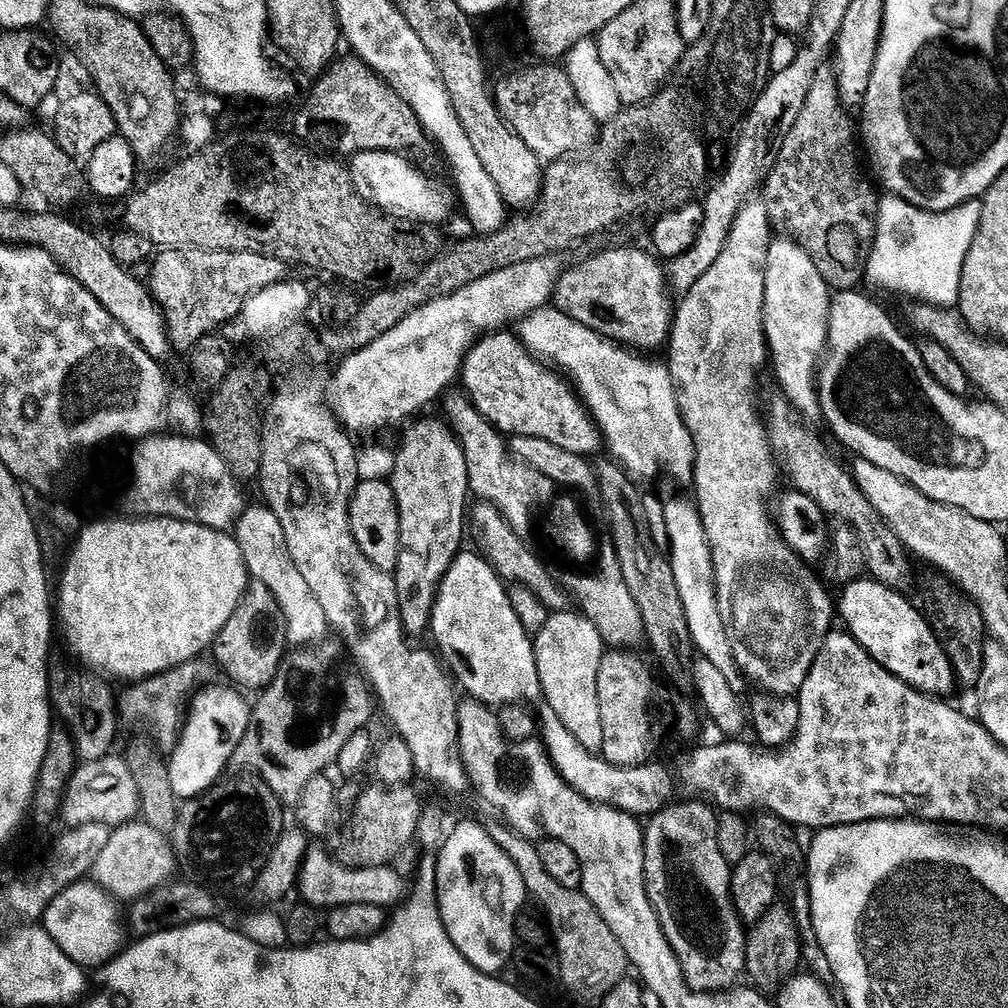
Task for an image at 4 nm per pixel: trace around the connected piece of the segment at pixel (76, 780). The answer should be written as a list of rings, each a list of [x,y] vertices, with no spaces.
[[[116,754],[103,756],[101,760],[89,760],[81,763],[75,774],[70,778],[58,809],[59,815],[64,815],[65,825],[69,829],[88,826],[90,823],[102,823],[109,826],[119,826],[135,821],[140,809],[140,791],[134,782],[132,772],[128,769],[127,759],[116,757]]]

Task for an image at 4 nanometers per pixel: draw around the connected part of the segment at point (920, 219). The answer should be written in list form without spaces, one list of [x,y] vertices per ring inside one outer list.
[[[885,195],[878,204],[874,239],[866,256],[867,279],[869,276],[878,287],[885,288],[888,292],[897,292],[900,296],[914,296],[918,298],[917,301],[931,307],[953,307],[960,295],[962,266],[978,230],[980,205],[981,201],[975,199],[959,204],[948,212],[921,212],[909,207],[899,196]]]

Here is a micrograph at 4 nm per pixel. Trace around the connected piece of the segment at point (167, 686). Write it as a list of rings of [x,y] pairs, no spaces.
[[[208,658],[188,660],[170,671],[160,672],[158,675],[149,676],[145,680],[131,683],[125,687],[128,689],[123,692],[121,698],[120,695],[118,698],[119,717],[123,721],[125,719],[128,722],[142,722],[148,727],[149,734],[147,733],[147,735],[151,739],[177,739],[184,721],[183,708],[191,692],[199,686],[215,685],[219,681],[217,678],[220,678],[220,671],[215,661]]]

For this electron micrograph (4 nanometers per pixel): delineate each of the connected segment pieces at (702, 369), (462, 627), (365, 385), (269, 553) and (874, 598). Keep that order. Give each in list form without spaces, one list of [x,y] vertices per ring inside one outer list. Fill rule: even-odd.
[[[752,198],[747,201],[744,207],[737,214],[736,221],[733,222],[729,237],[725,240],[725,246],[717,261],[710,266],[710,270],[698,279],[692,289],[683,293],[681,304],[677,303],[672,317],[672,331],[666,341],[668,348],[668,359],[666,365],[669,374],[672,376],[672,385],[675,388],[678,410],[684,419],[686,430],[693,438],[693,446],[696,448],[695,465],[692,470],[691,481],[696,482],[694,486],[694,496],[753,496],[758,494],[762,498],[776,488],[776,472],[778,476],[778,461],[776,454],[768,441],[768,429],[765,421],[760,421],[760,412],[756,409],[756,400],[752,397],[752,391],[756,388],[756,375],[760,372],[760,364],[769,355],[768,342],[764,339],[764,265],[768,263],[768,245],[770,243],[770,225],[768,215],[763,203],[759,199]]]
[[[457,553],[447,571],[442,575],[430,606],[429,631],[432,632],[440,648],[455,683],[469,693],[473,701],[490,708],[500,708],[508,704],[518,704],[524,698],[539,695],[540,679],[537,674],[535,643],[512,608],[509,596],[505,593],[505,583],[486,567],[485,560],[477,553]]]
[[[556,254],[538,257],[536,260],[525,262],[525,264],[510,265],[506,269],[498,269],[494,273],[486,274],[486,276],[480,281],[476,281],[472,285],[468,285],[468,292],[458,290],[452,295],[448,295],[447,297],[442,297],[440,299],[434,299],[433,301],[430,301],[430,303],[426,303],[426,305],[422,305],[421,307],[414,309],[406,315],[402,321],[398,322],[392,330],[386,332],[384,336],[378,338],[371,345],[364,349],[351,352],[342,360],[344,362],[337,368],[331,380],[329,378],[326,384],[326,403],[332,413],[334,413],[334,417],[336,417],[337,421],[341,425],[344,425],[350,432],[351,430],[354,432],[368,432],[370,430],[382,428],[386,424],[390,424],[392,422],[400,422],[406,419],[407,416],[412,415],[414,412],[424,407],[426,404],[434,401],[442,391],[447,387],[449,388],[453,383],[453,380],[448,376],[448,356],[467,356],[469,348],[471,348],[480,337],[491,333],[493,330],[503,329],[500,327],[502,327],[503,324],[508,323],[510,320],[513,320],[513,322],[519,322],[523,320],[528,313],[538,311],[540,308],[545,307],[545,304],[547,303],[546,298],[548,297],[549,299],[553,293],[555,293],[556,282],[560,278],[562,263],[560,264],[559,259],[561,259],[561,257]]]
[[[245,507],[234,525],[234,535],[242,550],[242,558],[248,567],[248,575],[280,607],[284,615],[284,624],[288,627],[288,636],[297,645],[307,645],[321,637],[322,630],[329,627],[322,606],[306,586],[301,574],[295,569],[288,552],[282,526],[273,509]],[[323,628],[323,629],[320,629]]]
[[[871,578],[853,580],[847,587],[849,588],[841,594],[840,600],[838,596],[838,616],[839,619],[840,616],[844,619],[843,627],[848,635],[854,637],[883,668],[890,670],[890,674],[894,674],[902,682],[928,696],[947,697],[947,692],[954,688],[951,662],[947,660],[943,647],[939,644],[939,638],[924,620],[923,611],[917,605],[915,608],[899,591],[882,586]]]

